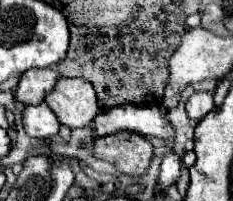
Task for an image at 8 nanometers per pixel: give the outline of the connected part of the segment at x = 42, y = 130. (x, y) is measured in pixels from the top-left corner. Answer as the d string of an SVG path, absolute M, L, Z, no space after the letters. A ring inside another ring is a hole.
M37 104L37 106L25 106L23 110L23 128L31 138L51 138L59 132L59 120L57 116L49 110L49 106Z

